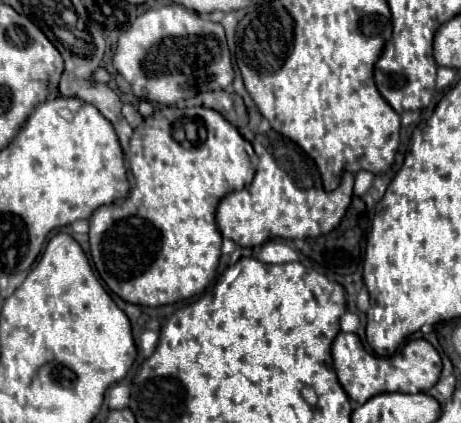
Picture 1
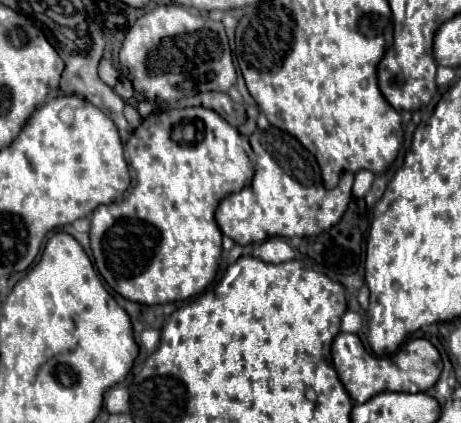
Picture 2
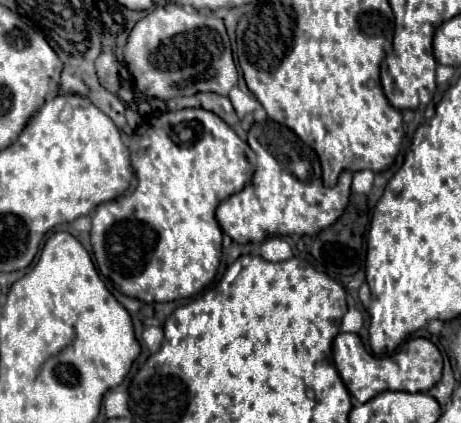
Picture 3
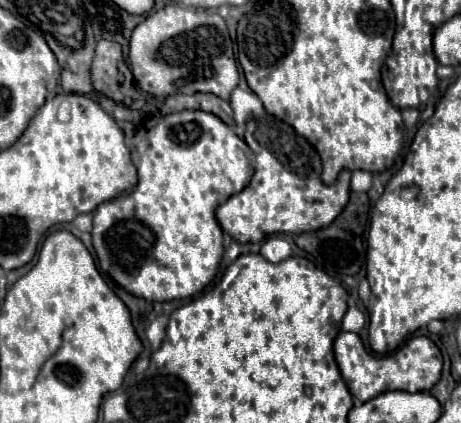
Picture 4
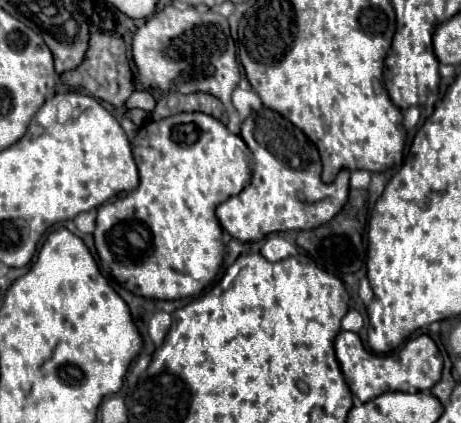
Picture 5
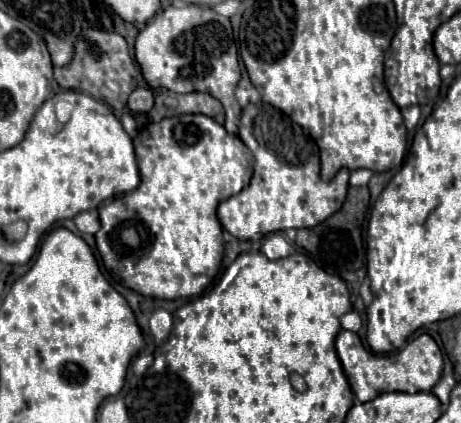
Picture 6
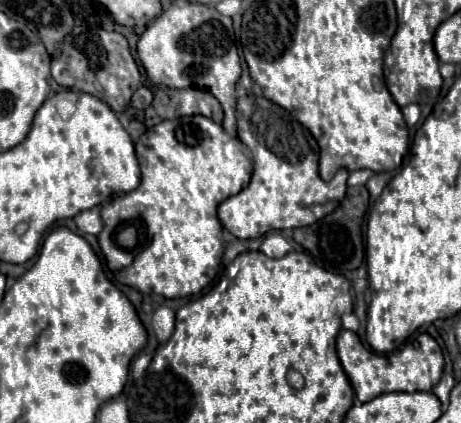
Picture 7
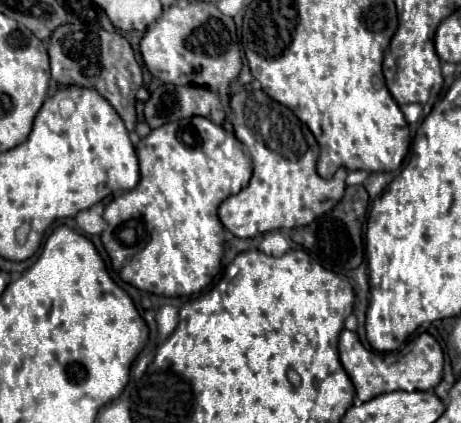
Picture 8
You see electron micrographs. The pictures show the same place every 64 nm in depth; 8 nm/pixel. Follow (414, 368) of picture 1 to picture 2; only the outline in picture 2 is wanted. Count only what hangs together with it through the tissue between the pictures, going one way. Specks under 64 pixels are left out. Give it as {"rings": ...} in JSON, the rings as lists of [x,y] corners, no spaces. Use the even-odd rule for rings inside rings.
{"rings":[[[340,332],[332,342],[332,362],[334,362],[334,368],[338,372],[338,378],[344,384],[346,392],[358,404],[370,400],[372,396],[376,396],[380,392],[386,392],[386,390],[410,392],[410,394],[426,392],[436,384],[436,380],[440,378],[442,372],[442,360],[440,360],[438,350],[424,338],[408,340],[396,354],[378,358],[364,349],[357,335]]]}

